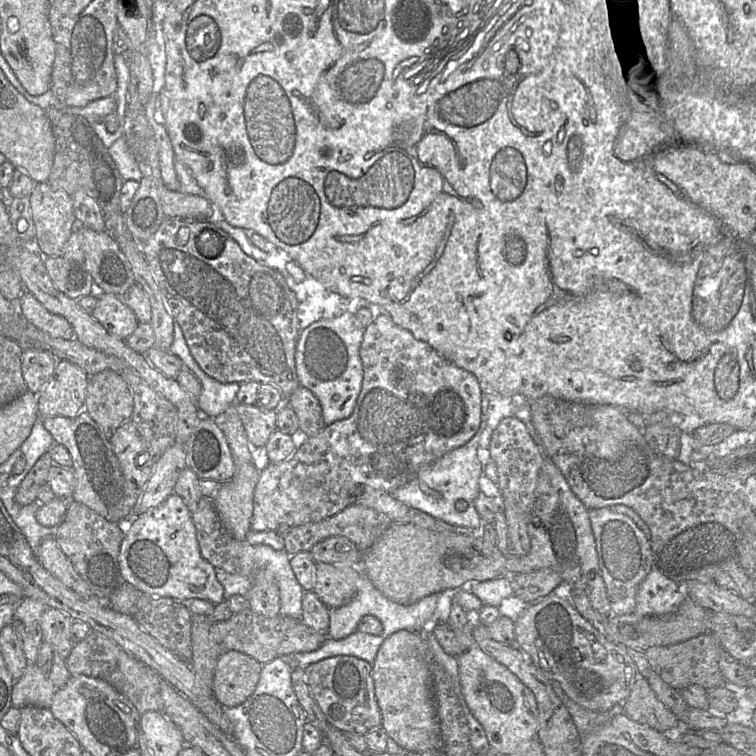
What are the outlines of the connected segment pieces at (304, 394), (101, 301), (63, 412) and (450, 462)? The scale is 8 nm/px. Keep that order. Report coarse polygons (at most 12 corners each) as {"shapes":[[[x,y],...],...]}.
{"shapes":[[[299,385],[289,397],[306,437],[325,427],[321,405]],[[112,293],[97,294],[91,316],[126,340],[139,324],[134,312]],[[67,360],[37,395],[39,417],[84,410],[89,376]],[[477,449],[422,468],[391,496],[450,525],[479,529]]]}

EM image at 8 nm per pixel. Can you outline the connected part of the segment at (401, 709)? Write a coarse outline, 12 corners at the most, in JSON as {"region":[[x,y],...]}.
{"region":[[424,633],[386,638],[372,663],[382,729],[441,750]]}

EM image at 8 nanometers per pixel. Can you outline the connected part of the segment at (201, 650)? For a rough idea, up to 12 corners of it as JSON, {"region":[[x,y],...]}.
{"region":[[251,608],[192,614],[190,667],[212,690],[227,651],[263,665],[315,651],[328,634]]}

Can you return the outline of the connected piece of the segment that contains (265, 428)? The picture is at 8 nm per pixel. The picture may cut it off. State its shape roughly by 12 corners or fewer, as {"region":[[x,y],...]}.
{"region":[[236,404],[252,447],[265,447],[277,429],[277,410]]}

